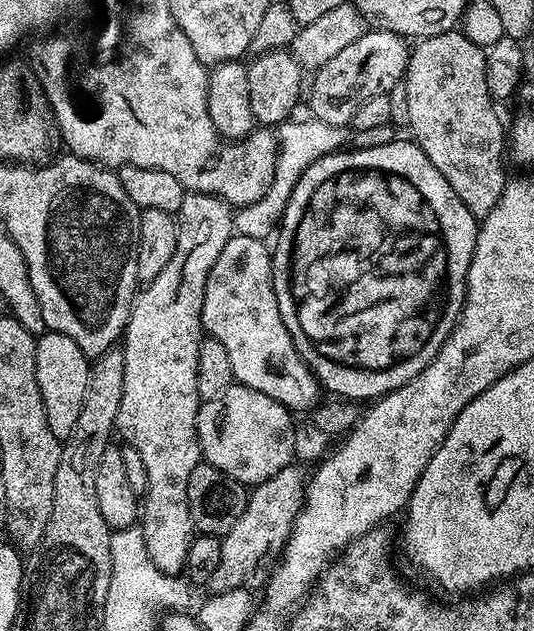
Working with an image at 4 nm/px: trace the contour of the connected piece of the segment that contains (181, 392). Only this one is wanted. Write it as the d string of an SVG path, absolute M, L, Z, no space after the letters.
M206 193L185 194L182 209L176 215L178 241L174 257L170 257L166 269L154 277L132 300L132 312L128 314L128 324L124 327L122 346L126 373L122 381L122 405L118 405L115 430L127 446L133 447L142 457L146 469L148 487L142 494L142 518L138 526L144 534L146 553L154 561L158 570L166 575L179 576L184 569L186 553L192 544L194 528L186 489L190 473L202 461L200 442L196 432L196 418L200 412L201 398L198 393L198 345L202 338L200 318L202 317L202 297L206 277L218 261L218 253L226 249L232 240L233 208L225 199Z

